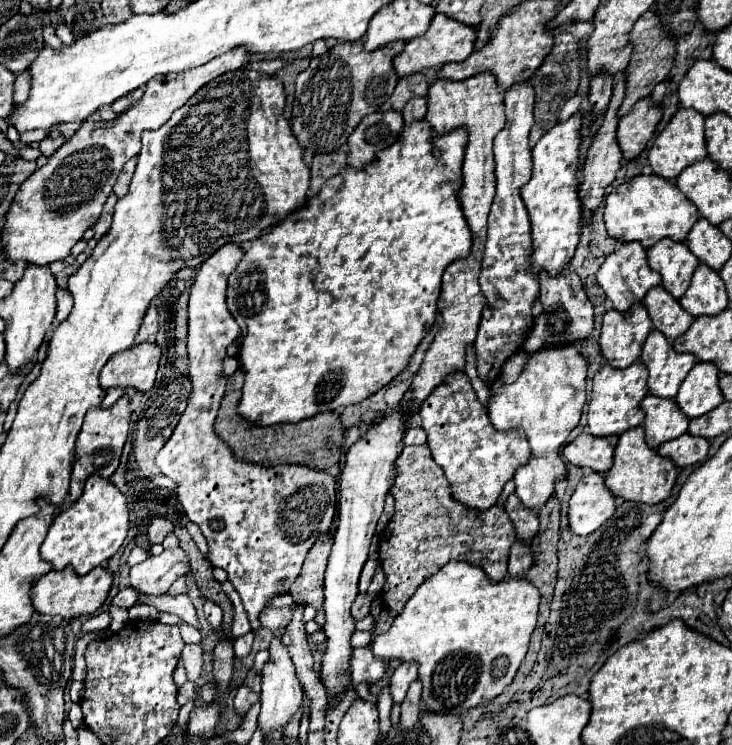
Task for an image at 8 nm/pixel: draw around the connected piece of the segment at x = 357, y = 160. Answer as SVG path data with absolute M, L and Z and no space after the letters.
M378 111L366 115L348 137L348 165L366 167L366 163L370 163L370 159L374 159L378 151L386 149L398 139L402 127L404 121L398 111Z

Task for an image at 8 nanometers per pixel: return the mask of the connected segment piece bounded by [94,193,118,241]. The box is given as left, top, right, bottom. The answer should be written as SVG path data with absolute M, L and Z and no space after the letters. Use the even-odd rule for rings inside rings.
M110 193L108 201L106 201L106 205L104 205L102 217L100 217L98 223L94 225L94 239L96 239L96 241L100 241L100 239L106 235L106 231L110 229L110 225L112 225L112 213L114 213L114 205L116 205L116 201L118 201L118 197L116 197L114 193Z

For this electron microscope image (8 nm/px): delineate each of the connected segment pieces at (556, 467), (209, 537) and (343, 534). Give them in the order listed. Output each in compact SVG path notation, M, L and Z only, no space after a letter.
M546 345L538 353L528 353L526 365L514 383L496 379L490 383L488 417L498 431L520 427L526 431L532 457L514 473L516 495L528 509L540 509L554 493L556 479L566 479L560 447L578 425L586 401L588 361L574 345Z
M224 245L218 249L198 271L194 285L190 287L190 321L188 321L188 371L192 393L188 397L188 407L182 413L172 437L160 449L156 465L160 471L178 481L178 501L182 503L190 521L198 523L206 541L206 559L228 573L228 579L242 597L248 611L252 631L258 631L258 615L264 605L278 593L288 591L290 583L298 577L308 549L318 539L320 531L328 531L336 513L336 481L324 471L312 471L300 465L274 465L262 467L256 463L246 463L236 459L232 449L214 433L214 419L224 397L226 377L222 373L222 359L226 357L226 347L240 337L240 327L226 307L226 285L228 275L242 259L242 249L238 245Z
M394 407L386 415L382 413L380 421L370 425L368 431L346 453L346 465L340 475L338 529L334 535L334 545L332 545L332 553L330 553L330 561L326 569L326 579L324 579L326 601L322 607L326 613L326 623L322 627L326 633L326 651L322 657L320 681L324 683L326 693L328 693L328 709L336 707L336 703L342 699L342 695L352 685L350 639L356 629L354 629L354 619L350 615L350 607L358 595L358 579L370 553L372 535L376 531L380 513L384 509L384 499L396 479L394 463L402 453L400 443L406 431L408 431L408 423L406 423L404 411L400 411L400 407Z

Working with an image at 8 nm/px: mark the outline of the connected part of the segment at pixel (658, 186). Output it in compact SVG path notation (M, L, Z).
M636 175L628 179L606 197L604 205L604 225L608 235L624 243L640 241L646 249L664 237L684 241L698 219L700 215L694 203L690 203L672 181L656 175Z

